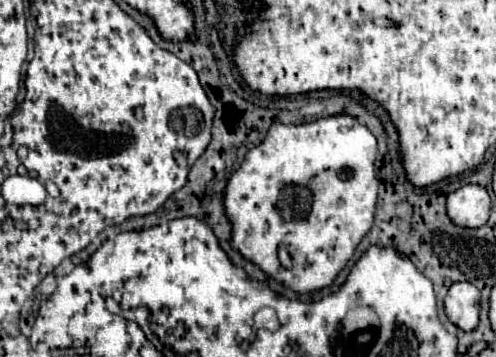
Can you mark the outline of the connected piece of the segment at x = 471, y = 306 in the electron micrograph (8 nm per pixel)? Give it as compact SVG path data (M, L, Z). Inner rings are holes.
M457 282L449 288L449 294L445 298L445 312L457 328L471 332L479 324L479 304L479 290L469 282Z

